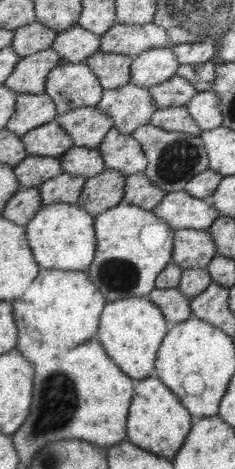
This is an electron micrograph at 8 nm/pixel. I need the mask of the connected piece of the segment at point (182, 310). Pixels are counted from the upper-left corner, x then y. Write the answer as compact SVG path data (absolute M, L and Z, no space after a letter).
M156 288L146 297L163 309L170 325L184 323L185 320L193 318L191 298L179 288Z

